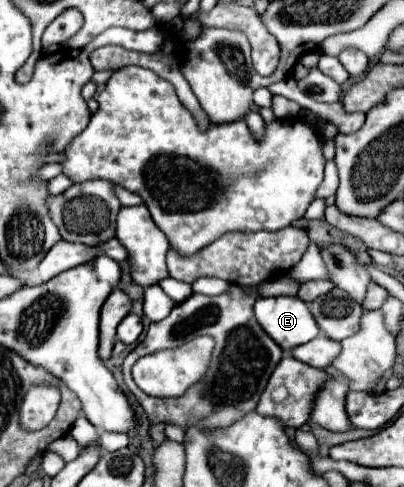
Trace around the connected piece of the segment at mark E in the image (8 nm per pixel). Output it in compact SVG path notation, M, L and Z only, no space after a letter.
M296 296L258 298L254 304L254 314L262 330L284 352L306 344L320 334L308 304Z

